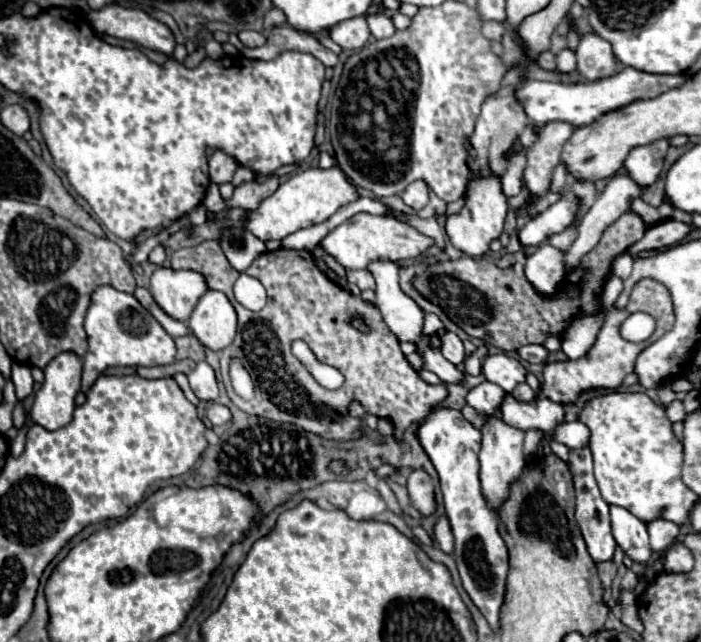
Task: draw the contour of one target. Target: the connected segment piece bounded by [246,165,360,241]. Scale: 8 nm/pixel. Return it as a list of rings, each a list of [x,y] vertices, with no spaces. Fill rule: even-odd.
[[[336,165],[330,169],[310,167],[306,171],[292,175],[286,183],[282,183],[274,195],[270,195],[260,203],[256,211],[248,211],[246,229],[250,229],[262,241],[268,241],[268,239],[280,241],[298,229],[312,227],[316,223],[326,221],[340,207],[356,201],[358,197],[360,197],[358,189],[348,181],[348,177],[342,173],[340,167]]]

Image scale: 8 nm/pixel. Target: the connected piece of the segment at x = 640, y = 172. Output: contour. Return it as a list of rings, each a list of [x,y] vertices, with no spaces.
[[[668,139],[634,147],[624,161],[628,175],[642,187],[652,185],[662,171],[662,163],[664,163],[668,147],[670,147]]]

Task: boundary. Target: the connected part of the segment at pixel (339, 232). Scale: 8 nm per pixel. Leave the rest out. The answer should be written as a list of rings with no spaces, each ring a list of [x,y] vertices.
[[[358,213],[336,227],[324,241],[322,247],[346,269],[366,269],[370,261],[406,261],[420,257],[426,249],[434,245],[434,239],[418,233],[408,223],[402,223],[394,217],[378,217],[370,213]]]

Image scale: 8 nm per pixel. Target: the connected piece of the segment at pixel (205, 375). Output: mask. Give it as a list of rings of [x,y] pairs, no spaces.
[[[200,361],[196,365],[196,369],[192,369],[188,373],[188,379],[190,379],[190,387],[198,399],[202,399],[202,401],[216,401],[218,399],[216,375],[214,375],[214,369],[206,361]]]

